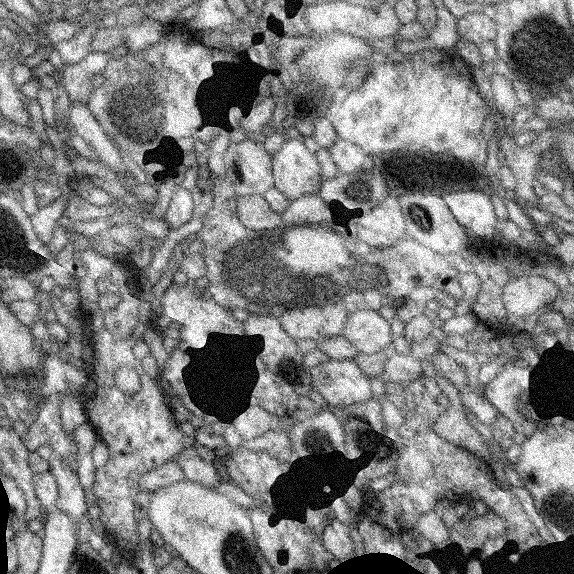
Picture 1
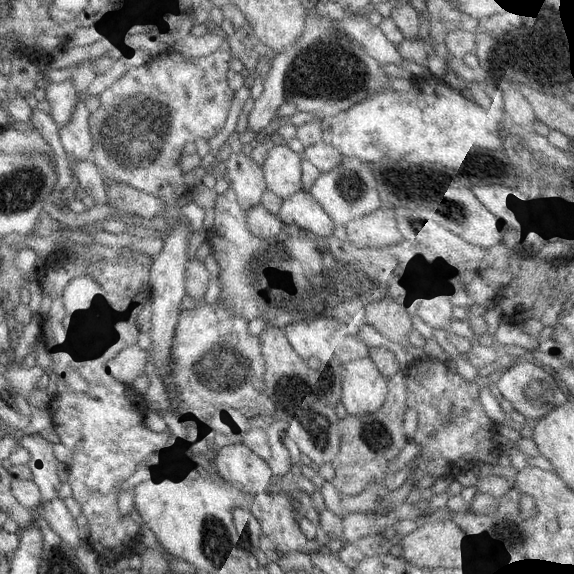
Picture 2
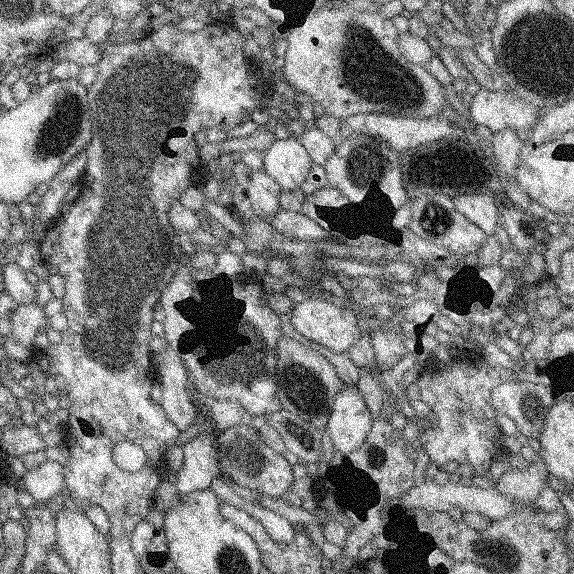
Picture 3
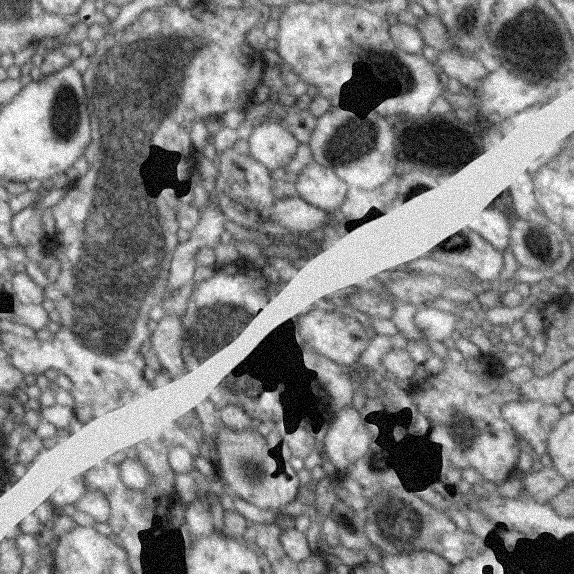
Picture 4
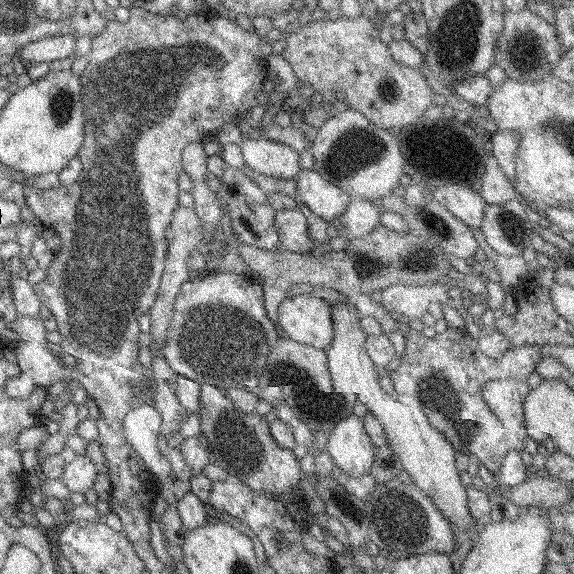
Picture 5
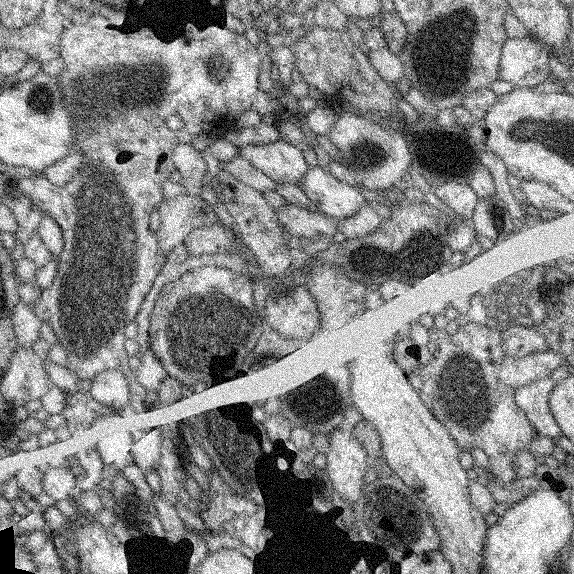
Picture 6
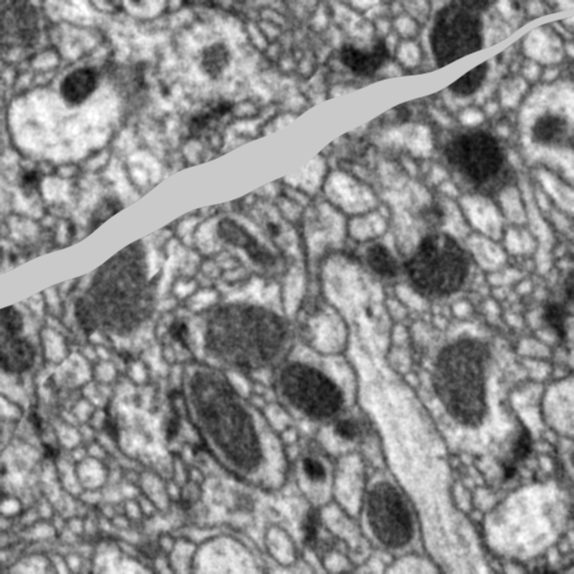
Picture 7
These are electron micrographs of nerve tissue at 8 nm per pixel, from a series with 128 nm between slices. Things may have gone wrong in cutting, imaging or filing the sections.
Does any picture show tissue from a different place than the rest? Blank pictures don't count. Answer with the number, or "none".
none

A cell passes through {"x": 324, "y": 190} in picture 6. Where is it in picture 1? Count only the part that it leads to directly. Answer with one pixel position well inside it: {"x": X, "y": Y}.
{"x": 307, "y": 210}

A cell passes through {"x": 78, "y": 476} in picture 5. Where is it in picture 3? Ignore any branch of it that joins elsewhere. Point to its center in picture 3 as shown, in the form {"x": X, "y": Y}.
{"x": 43, "y": 482}

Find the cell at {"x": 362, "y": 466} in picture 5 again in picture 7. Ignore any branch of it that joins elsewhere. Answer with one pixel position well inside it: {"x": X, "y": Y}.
{"x": 349, "y": 475}

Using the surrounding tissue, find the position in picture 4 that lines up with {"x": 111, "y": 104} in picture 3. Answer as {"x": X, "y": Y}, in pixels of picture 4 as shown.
{"x": 105, "y": 96}

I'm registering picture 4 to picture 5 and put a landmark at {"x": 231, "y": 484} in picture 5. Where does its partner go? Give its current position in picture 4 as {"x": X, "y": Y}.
{"x": 233, "y": 503}

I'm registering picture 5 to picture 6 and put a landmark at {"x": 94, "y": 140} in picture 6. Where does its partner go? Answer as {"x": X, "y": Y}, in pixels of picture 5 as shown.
{"x": 110, "y": 140}

